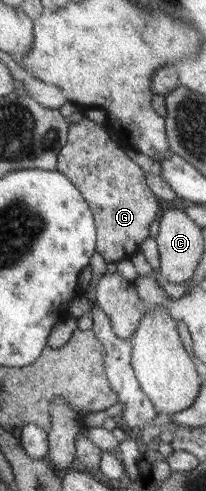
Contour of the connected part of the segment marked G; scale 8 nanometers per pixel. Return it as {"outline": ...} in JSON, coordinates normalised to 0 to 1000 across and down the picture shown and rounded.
{"outline":[[[403,236],[383,248],[345,251],[330,259],[325,295],[306,299],[277,322],[272,348],[316,356],[422,409],[456,438],[466,511],[505,523],[515,536],[568,536],[655,523],[680,511],[680,499],[728,483],[723,460],[762,448],[762,438],[786,430],[762,401],[714,381],[684,340],[646,330],[568,291],[549,289],[500,257]]]}

